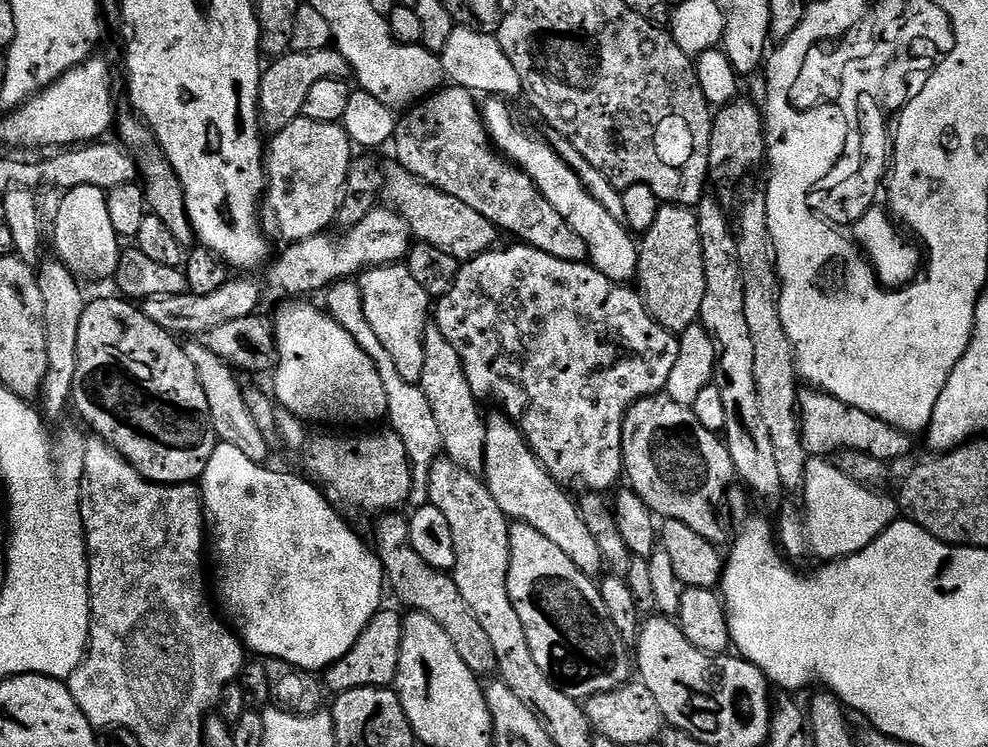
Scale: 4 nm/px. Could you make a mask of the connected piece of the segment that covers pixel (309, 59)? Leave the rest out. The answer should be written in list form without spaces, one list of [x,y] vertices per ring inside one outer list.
[[[332,46],[309,52],[289,51],[288,55],[277,56],[269,64],[272,65],[263,69],[260,78],[260,122],[272,134],[282,131],[303,113],[306,97],[316,83],[326,78],[348,80],[350,76],[346,58]]]

